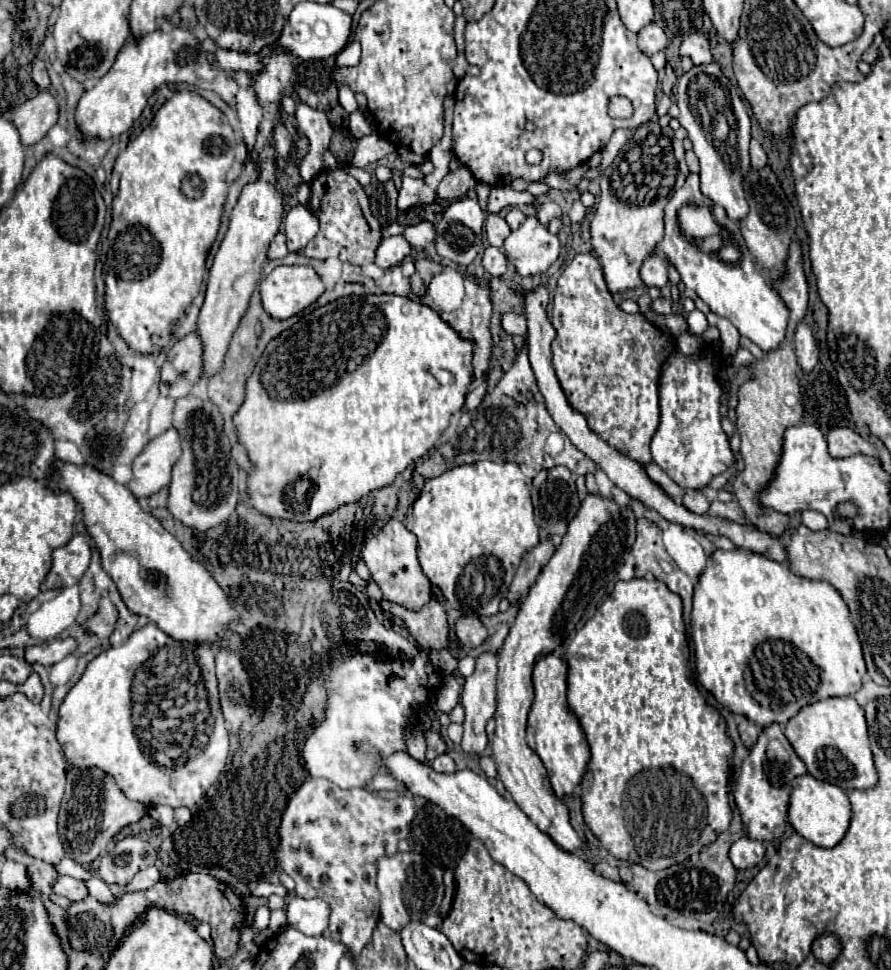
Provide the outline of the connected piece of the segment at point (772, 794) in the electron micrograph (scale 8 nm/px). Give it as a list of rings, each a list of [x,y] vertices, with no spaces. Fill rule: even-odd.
[[[771,724],[769,728],[765,728],[761,736],[767,736],[767,738],[759,738],[757,744],[751,748],[749,756],[743,760],[743,770],[733,796],[741,812],[741,820],[747,836],[759,842],[771,842],[771,840],[779,840],[787,828],[787,808],[789,808],[789,796],[793,790],[793,780],[795,776],[807,774],[807,770],[805,770],[805,764],[795,754],[795,750],[791,748],[779,724]],[[771,740],[777,740],[785,748],[787,752],[785,760],[777,760],[777,756],[767,754],[767,746]]]

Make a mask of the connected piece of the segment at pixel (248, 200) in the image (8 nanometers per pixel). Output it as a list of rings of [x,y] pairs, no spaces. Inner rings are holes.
[[[269,180],[249,182],[243,188],[231,212],[229,230],[209,270],[207,294],[197,322],[197,332],[203,340],[205,376],[213,376],[223,364],[223,356],[231,342],[231,334],[235,332],[239,320],[243,318],[249,306],[249,298],[257,286],[257,280],[261,278],[263,264],[267,262],[267,248],[275,238],[275,234],[279,232],[281,220],[283,220],[283,196],[277,184]]]

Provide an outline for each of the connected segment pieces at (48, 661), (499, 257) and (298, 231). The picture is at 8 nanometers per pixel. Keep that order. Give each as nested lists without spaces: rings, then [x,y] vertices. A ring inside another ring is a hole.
[[[67,636],[67,638],[59,638],[59,640],[49,640],[37,646],[27,646],[25,648],[25,660],[27,662],[39,662],[43,666],[53,666],[57,662],[61,662],[63,658],[67,658],[69,654],[73,654],[77,650],[77,640]]]
[[[487,246],[485,254],[483,254],[483,268],[491,274],[491,276],[503,276],[507,272],[507,256],[493,246]]]
[[[295,206],[287,212],[283,222],[283,232],[287,236],[287,248],[291,252],[303,250],[319,232],[319,220],[311,214],[307,206]]]

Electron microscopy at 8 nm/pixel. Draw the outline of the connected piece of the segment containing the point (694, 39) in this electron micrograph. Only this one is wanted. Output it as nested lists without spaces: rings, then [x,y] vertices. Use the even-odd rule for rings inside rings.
[[[695,30],[679,48],[681,56],[689,56],[693,64],[709,64],[713,61],[709,40],[703,30]]]

